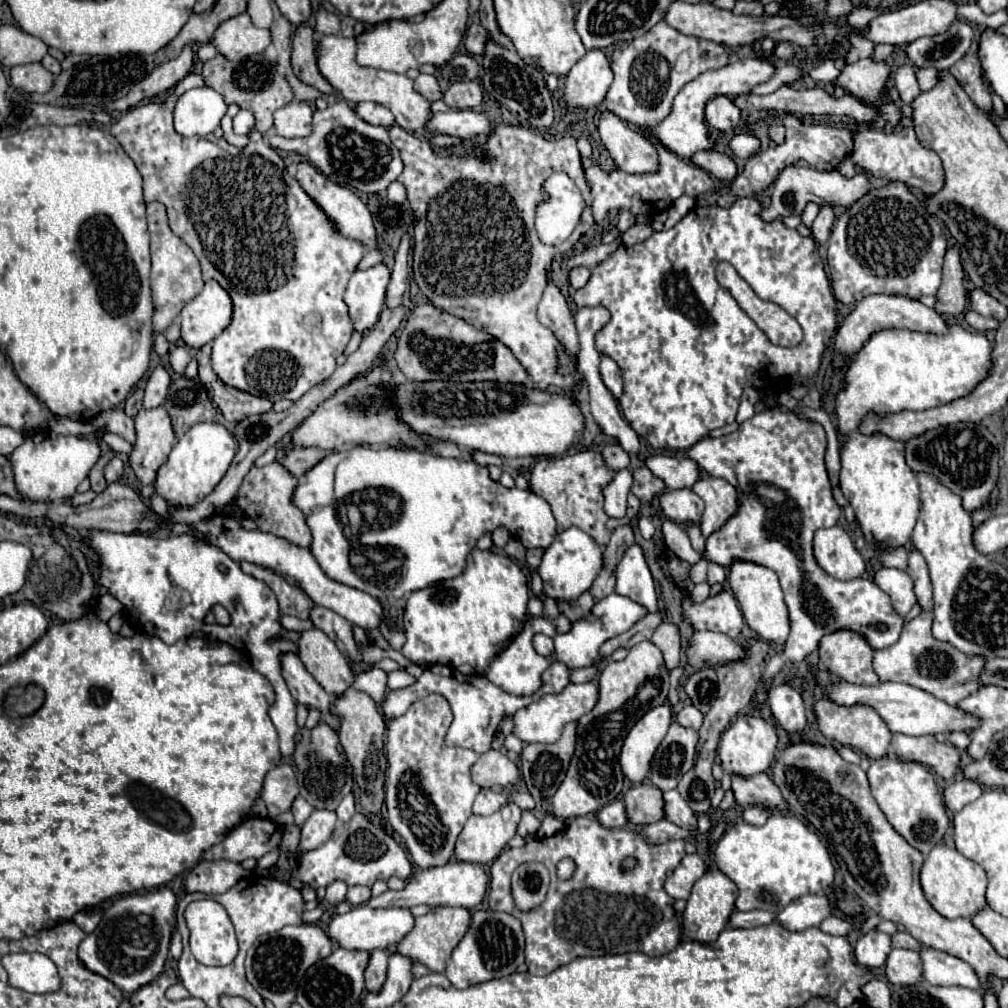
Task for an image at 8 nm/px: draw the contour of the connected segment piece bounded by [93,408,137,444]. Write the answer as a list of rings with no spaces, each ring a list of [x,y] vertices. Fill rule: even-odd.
[[[115,408],[115,410],[105,410],[105,412],[101,412],[99,416],[95,416],[93,426],[95,426],[95,428],[105,426],[109,432],[119,434],[119,436],[125,438],[129,444],[133,444],[133,438],[137,438],[137,436],[135,436],[133,418],[129,418],[129,416],[127,416],[123,410],[119,410],[119,408]]]

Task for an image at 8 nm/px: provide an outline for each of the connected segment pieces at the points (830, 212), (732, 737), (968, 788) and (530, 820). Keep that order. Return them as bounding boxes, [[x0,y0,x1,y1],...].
[[811,204,835,244],[719,714,777,776],[943,778,983,812],[517,810,541,838]]

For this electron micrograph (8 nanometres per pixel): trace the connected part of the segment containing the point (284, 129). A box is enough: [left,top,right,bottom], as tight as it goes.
[275,102,313,138]

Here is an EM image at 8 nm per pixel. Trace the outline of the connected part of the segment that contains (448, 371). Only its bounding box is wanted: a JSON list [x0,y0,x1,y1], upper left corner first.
[393,304,527,384]

